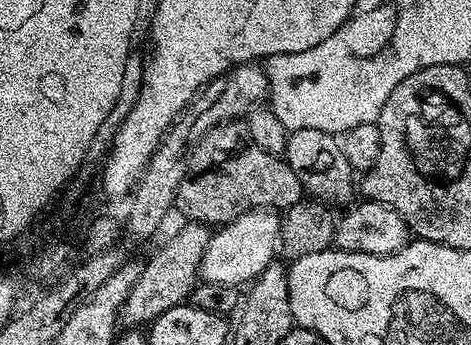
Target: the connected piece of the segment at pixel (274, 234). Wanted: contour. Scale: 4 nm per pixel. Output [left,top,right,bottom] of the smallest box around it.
[199,208,280,286]

